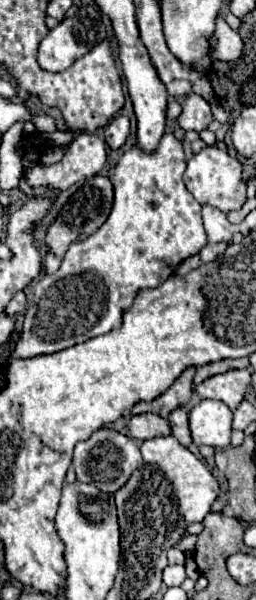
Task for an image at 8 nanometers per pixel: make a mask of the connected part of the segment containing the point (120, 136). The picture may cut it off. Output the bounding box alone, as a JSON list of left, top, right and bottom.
[104,115,130,149]

